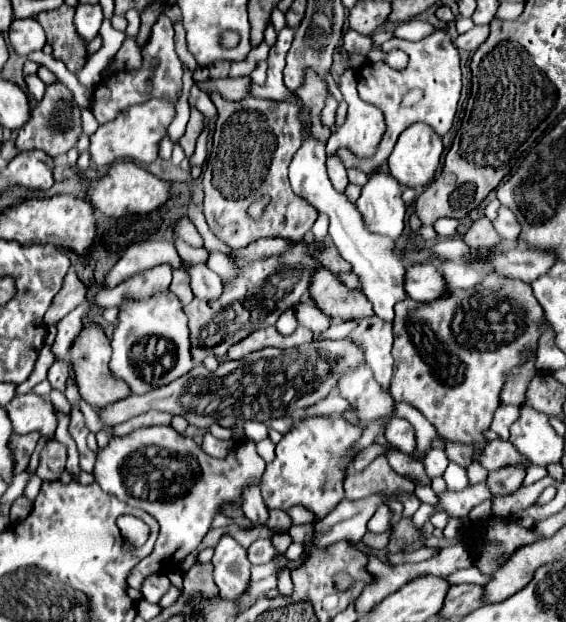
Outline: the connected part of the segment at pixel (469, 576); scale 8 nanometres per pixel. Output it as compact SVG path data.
M469 567L469 569L463 569L463 571L455 571L451 575L447 575L447 581L451 585L459 585L459 583L479 583L479 585L485 585L491 577L489 575L483 575L477 567Z

